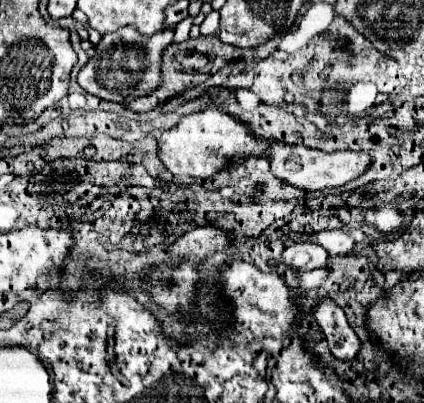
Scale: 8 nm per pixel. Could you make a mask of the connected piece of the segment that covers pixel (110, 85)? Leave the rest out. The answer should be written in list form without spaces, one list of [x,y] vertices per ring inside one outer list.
[[[125,27],[111,35],[103,35],[95,47],[97,55],[81,67],[77,75],[77,83],[83,89],[87,89],[87,93],[99,99],[115,101],[123,105],[129,105],[131,99],[147,97],[161,83],[161,55],[165,47],[171,45],[171,41],[173,41],[173,33],[167,29],[151,37],[139,35],[139,31],[133,31],[133,27]]]

